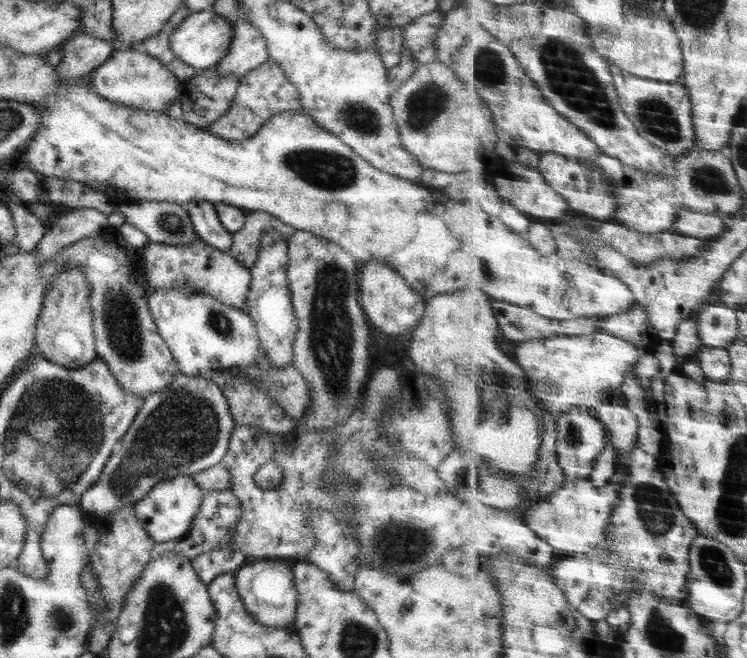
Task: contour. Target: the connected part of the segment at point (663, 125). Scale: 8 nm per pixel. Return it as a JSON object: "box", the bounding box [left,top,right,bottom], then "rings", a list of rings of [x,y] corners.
{"box":[612,63,698,156],"rings":[[[612,63],[621,105],[634,125],[650,142],[670,154],[681,156],[696,147],[698,133],[694,122],[694,101],[684,81],[662,82],[632,74]]]}

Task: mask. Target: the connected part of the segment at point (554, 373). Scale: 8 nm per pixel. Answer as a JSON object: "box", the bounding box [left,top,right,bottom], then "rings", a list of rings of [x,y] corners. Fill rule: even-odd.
{"box":[517,332,654,419],"rings":[[[606,332],[585,335],[582,337],[558,336],[544,341],[531,341],[518,344],[517,362],[526,370],[530,379],[531,390],[551,414],[557,419],[562,413],[586,406],[602,406],[606,398],[614,398],[614,390],[623,390],[623,385],[631,371],[637,368],[646,353],[654,354],[653,347],[639,346],[634,342],[618,338]]]}

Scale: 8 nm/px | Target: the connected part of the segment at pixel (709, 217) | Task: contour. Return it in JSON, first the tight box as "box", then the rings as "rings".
{"box":[673,210,731,241],"rings":[[[682,210],[673,231],[682,235],[695,236],[708,241],[708,238],[720,238],[731,229],[728,221],[714,214],[700,214],[692,210]]]}

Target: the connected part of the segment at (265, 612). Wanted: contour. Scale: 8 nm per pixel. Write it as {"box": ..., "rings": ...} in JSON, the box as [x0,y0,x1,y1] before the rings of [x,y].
{"box":[234,559,298,628],"rings":[[[261,559],[242,565],[234,572],[238,596],[242,599],[245,610],[260,626],[266,628],[291,628],[297,613],[298,591],[294,584],[292,566],[281,559]]]}

